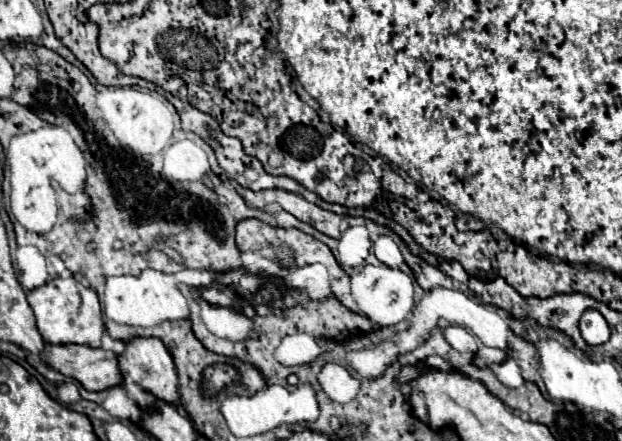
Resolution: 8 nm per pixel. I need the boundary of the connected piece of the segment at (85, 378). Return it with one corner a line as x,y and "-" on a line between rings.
44,344
42,358
58,372
78,380
86,390
106,390
122,382
114,352
82,344

